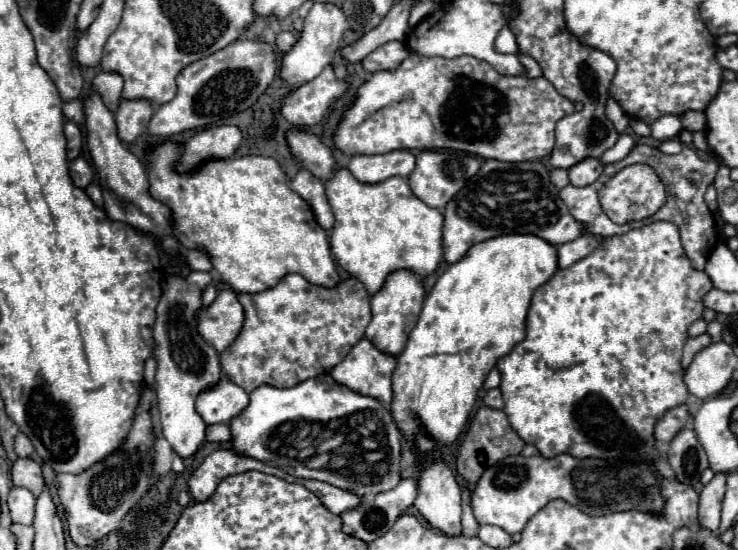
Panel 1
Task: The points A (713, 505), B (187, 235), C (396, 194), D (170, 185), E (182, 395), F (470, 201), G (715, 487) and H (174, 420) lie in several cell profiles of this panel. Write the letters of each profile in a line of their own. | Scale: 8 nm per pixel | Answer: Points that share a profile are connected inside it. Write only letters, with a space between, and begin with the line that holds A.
A G
B D
C
E H
F

